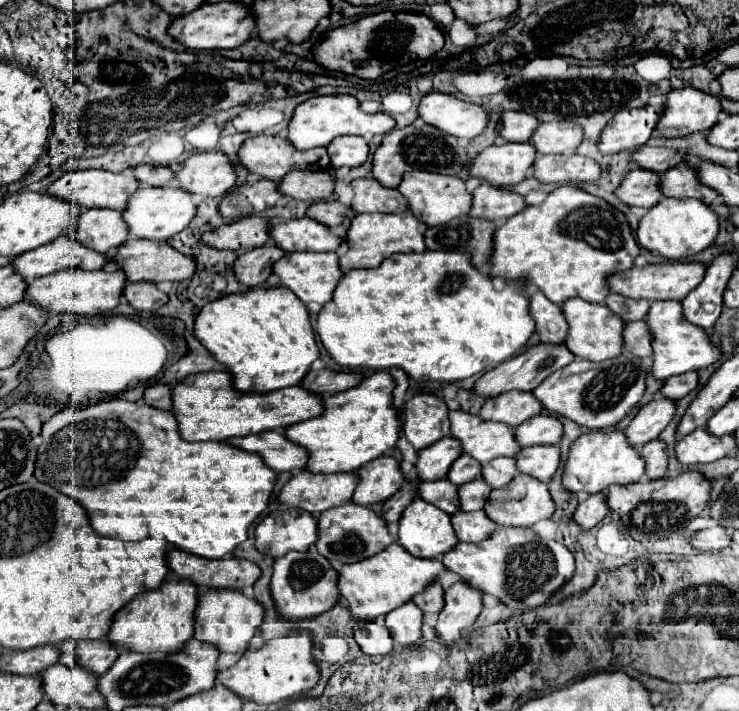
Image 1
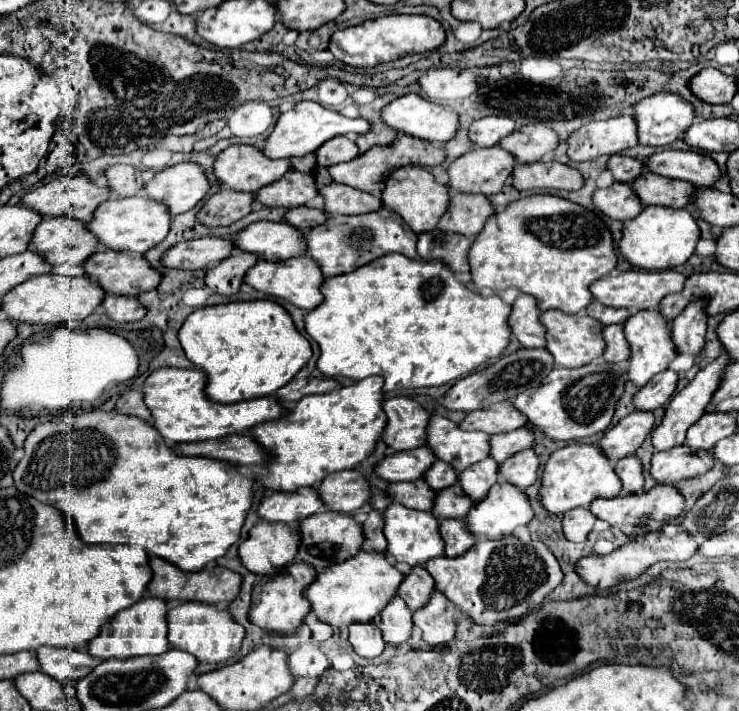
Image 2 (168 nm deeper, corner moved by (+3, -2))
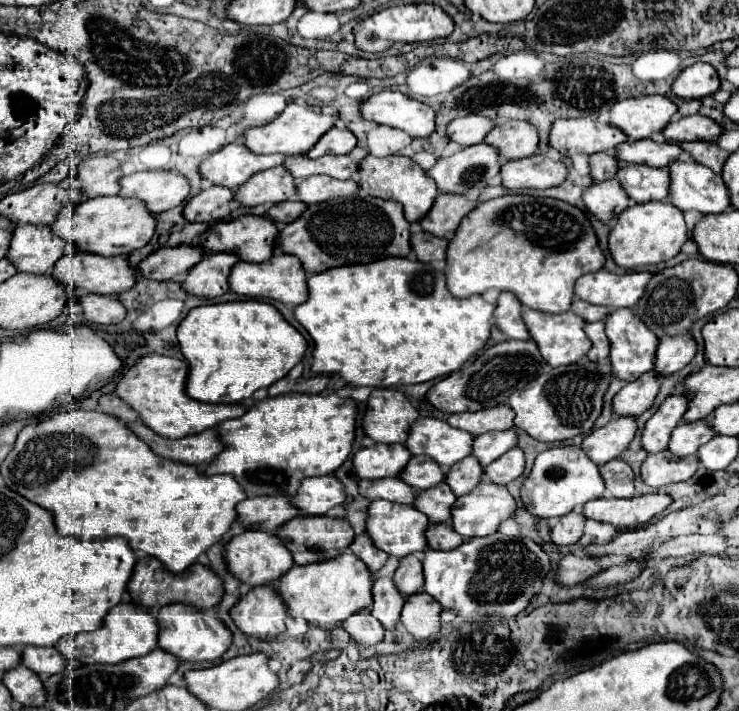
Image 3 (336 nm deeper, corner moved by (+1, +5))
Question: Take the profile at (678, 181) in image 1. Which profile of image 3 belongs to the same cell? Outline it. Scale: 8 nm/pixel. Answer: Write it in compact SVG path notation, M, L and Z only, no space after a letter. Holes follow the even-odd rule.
M622 164L618 180L630 200L666 200L670 194L670 172L666 168L650 168L642 164Z

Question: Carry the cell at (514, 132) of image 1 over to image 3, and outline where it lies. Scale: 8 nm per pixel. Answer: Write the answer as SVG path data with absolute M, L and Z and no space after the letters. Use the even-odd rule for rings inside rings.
M470 114L464 118L456 118L448 124L448 136L452 142L458 142L462 146L472 146L480 144L484 136L496 126L492 118L480 116L480 114Z

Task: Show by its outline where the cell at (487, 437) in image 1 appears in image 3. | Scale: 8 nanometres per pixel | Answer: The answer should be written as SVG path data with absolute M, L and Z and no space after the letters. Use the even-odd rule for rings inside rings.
M428 416L414 422L406 446L412 454L426 454L434 458L446 470L472 454L474 438L476 436L466 430L452 428L446 420Z

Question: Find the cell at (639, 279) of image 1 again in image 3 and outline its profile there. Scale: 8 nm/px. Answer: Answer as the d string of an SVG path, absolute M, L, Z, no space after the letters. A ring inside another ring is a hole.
M606 268L598 272L584 274L578 278L574 292L578 298L612 306L612 308L630 308L636 306L644 296L646 286L654 274L652 272L628 272L628 274L612 274Z

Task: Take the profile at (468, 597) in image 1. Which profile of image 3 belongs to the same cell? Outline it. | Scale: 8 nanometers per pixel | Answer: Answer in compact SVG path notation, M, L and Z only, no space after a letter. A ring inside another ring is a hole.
M418 592L406 598L400 620L416 640L426 640L440 632L440 612L442 606L438 606L438 600L426 592Z

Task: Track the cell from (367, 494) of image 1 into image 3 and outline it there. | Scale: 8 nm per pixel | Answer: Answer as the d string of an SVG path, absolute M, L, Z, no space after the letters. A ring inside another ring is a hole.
M328 474L302 480L302 486L298 488L292 502L306 514L322 516L330 508L340 506L344 500L346 500L344 484L334 474Z

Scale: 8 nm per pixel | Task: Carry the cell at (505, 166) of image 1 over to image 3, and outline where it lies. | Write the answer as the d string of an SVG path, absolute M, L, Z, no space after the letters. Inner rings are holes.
M480 142L448 158L440 158L428 172L440 192L468 194L474 186L488 186L490 178L500 174L500 166L498 150Z

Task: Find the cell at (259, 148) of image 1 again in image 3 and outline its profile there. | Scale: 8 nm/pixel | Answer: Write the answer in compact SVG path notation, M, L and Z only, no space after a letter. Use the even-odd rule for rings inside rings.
M232 142L200 164L200 176L212 184L236 190L256 172L282 166L288 158L286 154L254 154L242 142Z

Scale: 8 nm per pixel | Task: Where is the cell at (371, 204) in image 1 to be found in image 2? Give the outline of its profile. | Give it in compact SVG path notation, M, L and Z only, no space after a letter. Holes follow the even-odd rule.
M340 183L320 185L318 193L324 199L324 211L328 215L360 215L376 211L382 205L378 197Z

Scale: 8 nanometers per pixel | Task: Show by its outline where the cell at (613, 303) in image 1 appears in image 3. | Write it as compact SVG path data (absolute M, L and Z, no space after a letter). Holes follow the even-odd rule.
M576 298L572 302L572 312L582 316L586 322L596 322L596 320L604 320L610 314L610 308L596 306L596 304L590 304L590 302L582 302L582 300Z

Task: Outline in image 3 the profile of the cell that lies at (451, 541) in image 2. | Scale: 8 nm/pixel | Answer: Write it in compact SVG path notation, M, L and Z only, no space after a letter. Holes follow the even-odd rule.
M448 522L430 524L430 530L426 530L426 538L428 538L428 546L432 550L444 550L444 552L454 550L456 546L460 546L464 542L464 538Z

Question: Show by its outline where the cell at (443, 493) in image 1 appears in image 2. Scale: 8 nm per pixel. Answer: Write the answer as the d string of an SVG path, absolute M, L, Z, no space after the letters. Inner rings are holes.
M420 479L412 483L390 483L386 487L386 493L392 501L416 509L416 511L430 511L434 501L434 491Z

